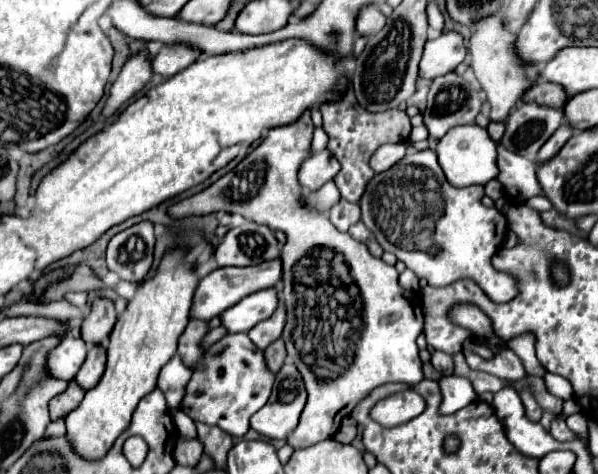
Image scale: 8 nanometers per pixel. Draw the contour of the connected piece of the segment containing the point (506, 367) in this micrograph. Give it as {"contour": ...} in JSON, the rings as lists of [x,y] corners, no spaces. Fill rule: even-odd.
{"contour":[[[503,348],[501,352],[497,352],[491,360],[483,360],[475,352],[467,352],[467,350],[463,354],[465,354],[467,364],[473,370],[485,370],[485,372],[489,372],[489,374],[493,374],[505,381],[517,381],[526,376],[523,362],[509,348]]]}

